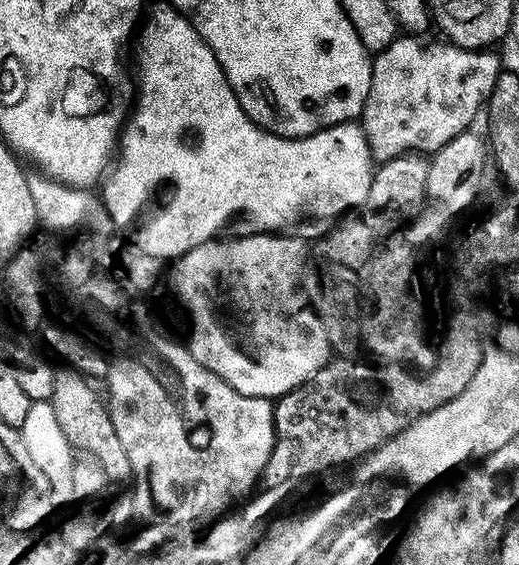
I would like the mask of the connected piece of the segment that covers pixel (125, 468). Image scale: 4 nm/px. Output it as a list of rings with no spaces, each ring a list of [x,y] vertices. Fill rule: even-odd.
[[[75,368],[55,370],[52,379],[52,395],[50,404],[52,414],[62,431],[62,435],[73,450],[81,449],[96,462],[109,482],[129,480],[132,477],[130,459],[126,459],[126,447],[118,439],[118,431],[114,431],[114,423],[110,423],[105,402],[87,385],[85,374]]]

